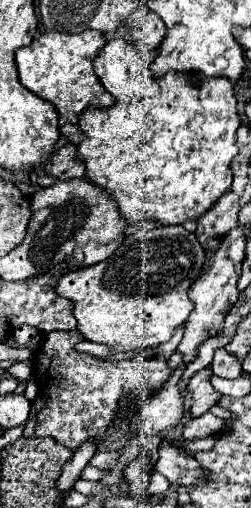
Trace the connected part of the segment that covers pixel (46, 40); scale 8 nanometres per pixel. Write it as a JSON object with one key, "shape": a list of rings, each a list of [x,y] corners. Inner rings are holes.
{"shape":[[[90,28],[80,34],[44,32],[38,38],[34,38],[30,46],[24,46],[16,52],[16,68],[20,82],[36,96],[52,102],[62,118],[66,118],[72,124],[78,124],[78,118],[84,112],[84,108],[96,104],[112,106],[112,96],[104,90],[92,68],[92,60],[104,44],[104,34]],[[106,98],[110,98],[110,102],[106,102]]]}

